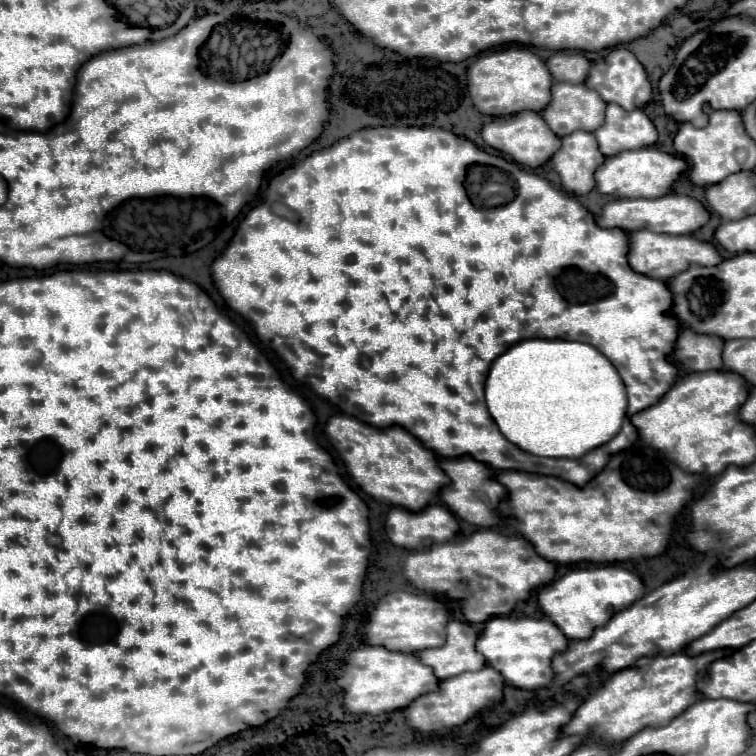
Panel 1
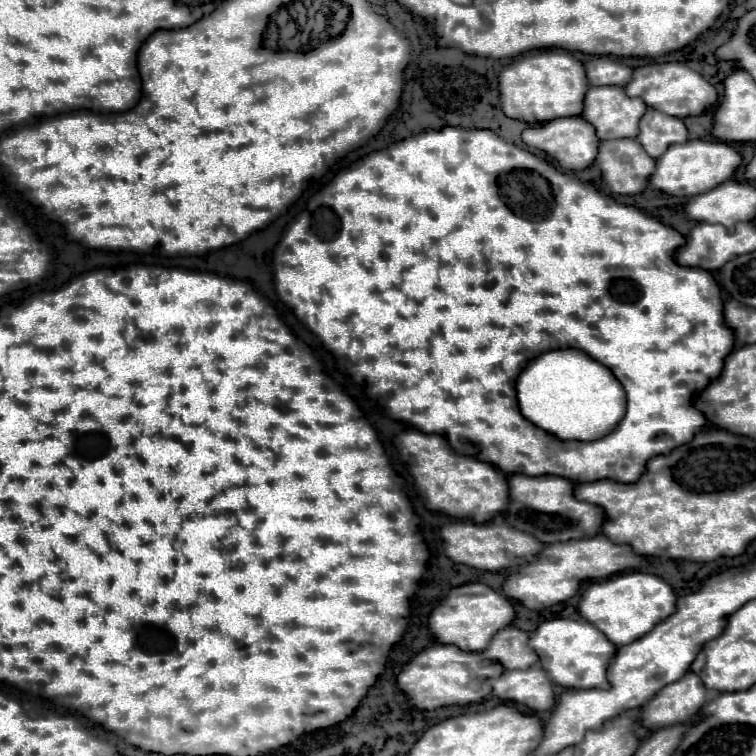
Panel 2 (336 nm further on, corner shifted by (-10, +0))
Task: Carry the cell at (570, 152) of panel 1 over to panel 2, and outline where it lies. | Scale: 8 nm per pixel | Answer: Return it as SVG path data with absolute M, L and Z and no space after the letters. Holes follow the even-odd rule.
M633 138L599 142L595 164L601 168L605 184L615 194L625 196L639 194L647 186L649 174L655 170L655 160L649 158Z

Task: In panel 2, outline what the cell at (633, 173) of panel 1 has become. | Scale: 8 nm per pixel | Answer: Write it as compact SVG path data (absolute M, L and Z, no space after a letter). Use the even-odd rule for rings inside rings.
M689 140L685 144L673 144L663 156L657 158L657 166L655 172L649 176L649 182L653 188L665 194L677 198L689 198L729 180L729 176L735 172L739 164L741 164L741 156L725 142Z

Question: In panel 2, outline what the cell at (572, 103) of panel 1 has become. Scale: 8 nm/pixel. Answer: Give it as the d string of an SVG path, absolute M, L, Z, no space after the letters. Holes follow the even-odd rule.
M599 86L589 88L583 100L581 116L595 128L599 140L611 138L635 138L639 134L639 118L645 114L647 106L639 98L629 98L623 88L619 86Z

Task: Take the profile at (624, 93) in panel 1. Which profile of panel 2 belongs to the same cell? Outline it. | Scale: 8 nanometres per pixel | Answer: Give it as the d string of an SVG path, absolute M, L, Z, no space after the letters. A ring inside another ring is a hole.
M665 62L665 64L647 64L633 72L633 80L625 86L627 96L635 98L639 96L649 108L663 112L667 116L675 118L687 118L687 116L699 116L705 112L707 106L717 102L717 90L703 80L701 74L693 72L691 68L683 66L681 62Z

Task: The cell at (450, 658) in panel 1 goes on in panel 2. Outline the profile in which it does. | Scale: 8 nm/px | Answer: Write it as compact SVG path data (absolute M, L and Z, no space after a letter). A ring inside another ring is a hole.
M507 626L507 628L499 630L493 636L493 640L481 652L481 656L499 662L505 670L535 666L537 664L537 656L527 646L527 640L529 640L527 632L523 632L519 628L513 628L513 626Z

